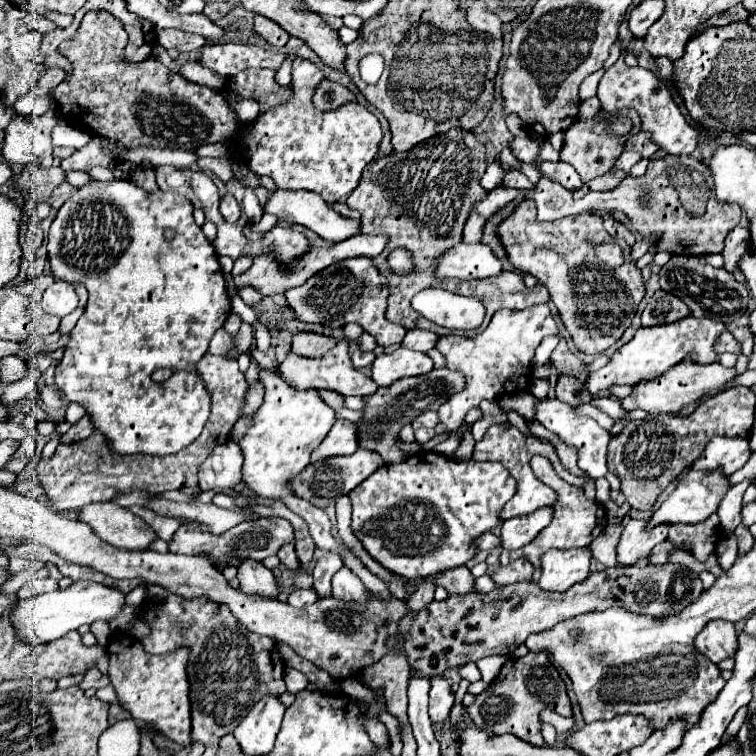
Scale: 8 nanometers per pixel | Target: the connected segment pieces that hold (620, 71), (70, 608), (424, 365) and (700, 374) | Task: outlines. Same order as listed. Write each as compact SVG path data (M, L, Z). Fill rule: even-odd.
M627 49L621 51L621 57L617 59L617 63L611 69L607 69L603 79L599 81L597 97L601 101L601 109L607 115L619 113L621 109L635 109L641 117L641 129L651 133L651 141L659 145L659 149L671 155L689 155L697 145L695 127L687 123L685 115L681 113L667 85L661 83L651 71L643 67L629 67L625 63L625 55L627 55Z
M77 581L67 589L57 589L51 593L43 593L39 597L31 597L31 599L23 599L17 603L15 613L11 615L13 625L19 631L19 637L31 645L41 645L47 641L55 641L63 635L67 635L73 629L79 629L85 623L93 623L97 619L103 621L111 621L115 617L121 615L125 607L125 593L115 589L115 587L107 587L103 583L95 583L95 581Z
M399 347L391 353L383 353L375 357L371 365L371 377L379 387L387 387L397 379L423 375L429 373L431 369L433 369L433 359L427 353Z
M687 357L681 363L677 363L675 367L671 367L667 373L663 373L661 377L657 377L653 381L637 383L633 387L633 391L631 391L631 395L623 399L623 407L627 411L629 409L643 409L643 411L649 411L649 413L667 413L667 411L679 413L689 403L695 403L695 401L699 401L705 395L721 391L735 377L737 377L737 369L735 367L723 367L721 363L701 365L701 363L693 361L691 357Z

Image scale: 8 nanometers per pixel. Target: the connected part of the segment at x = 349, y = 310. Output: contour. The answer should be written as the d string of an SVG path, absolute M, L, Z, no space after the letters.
M351 257L329 265L311 277L305 285L289 289L285 293L287 303L295 311L297 319L309 323L327 323L329 327L339 327L347 323L359 323L367 333L371 333L379 345L399 345L405 337L404 327L385 319L385 309L389 297L389 282L377 271L369 257Z

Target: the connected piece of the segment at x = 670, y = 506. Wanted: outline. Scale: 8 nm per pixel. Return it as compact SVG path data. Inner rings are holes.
M723 469L713 471L689 471L683 481L677 485L677 489L661 503L661 507L653 513L651 525L659 523L701 523L711 517L711 513L717 513L725 493L731 489L729 477L723 473Z

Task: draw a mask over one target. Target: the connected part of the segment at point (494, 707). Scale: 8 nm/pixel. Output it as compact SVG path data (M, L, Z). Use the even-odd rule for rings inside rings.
M527 653L521 659L507 659L507 663L501 667L501 673L495 677L495 681L489 685L487 691L477 695L475 703L467 709L473 723L491 733L491 735L503 735L511 733L531 745L545 745L545 739L541 737L541 717L539 713L543 709L553 709L555 713L563 717L571 717L571 701L567 697L567 689L563 679L559 677L559 671L549 661L547 653ZM529 679L529 687L527 687ZM535 723L537 723L537 735L535 735Z

